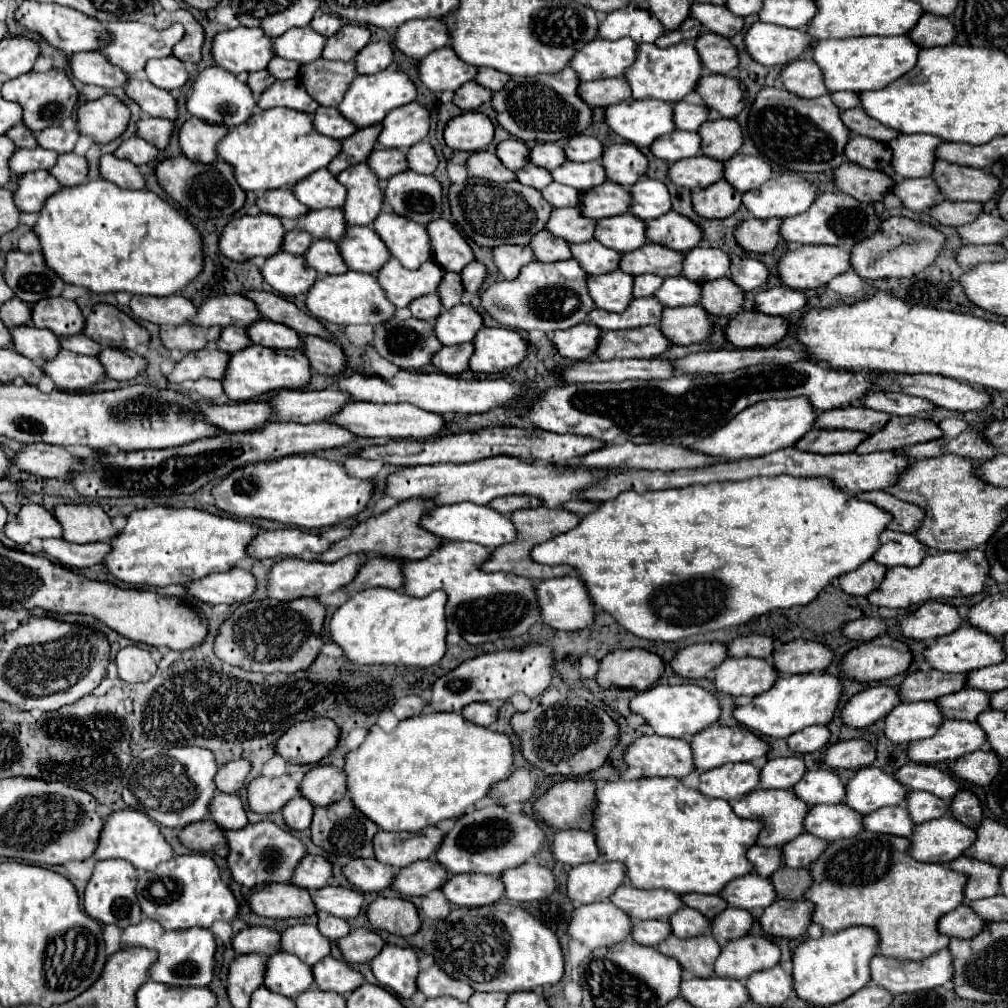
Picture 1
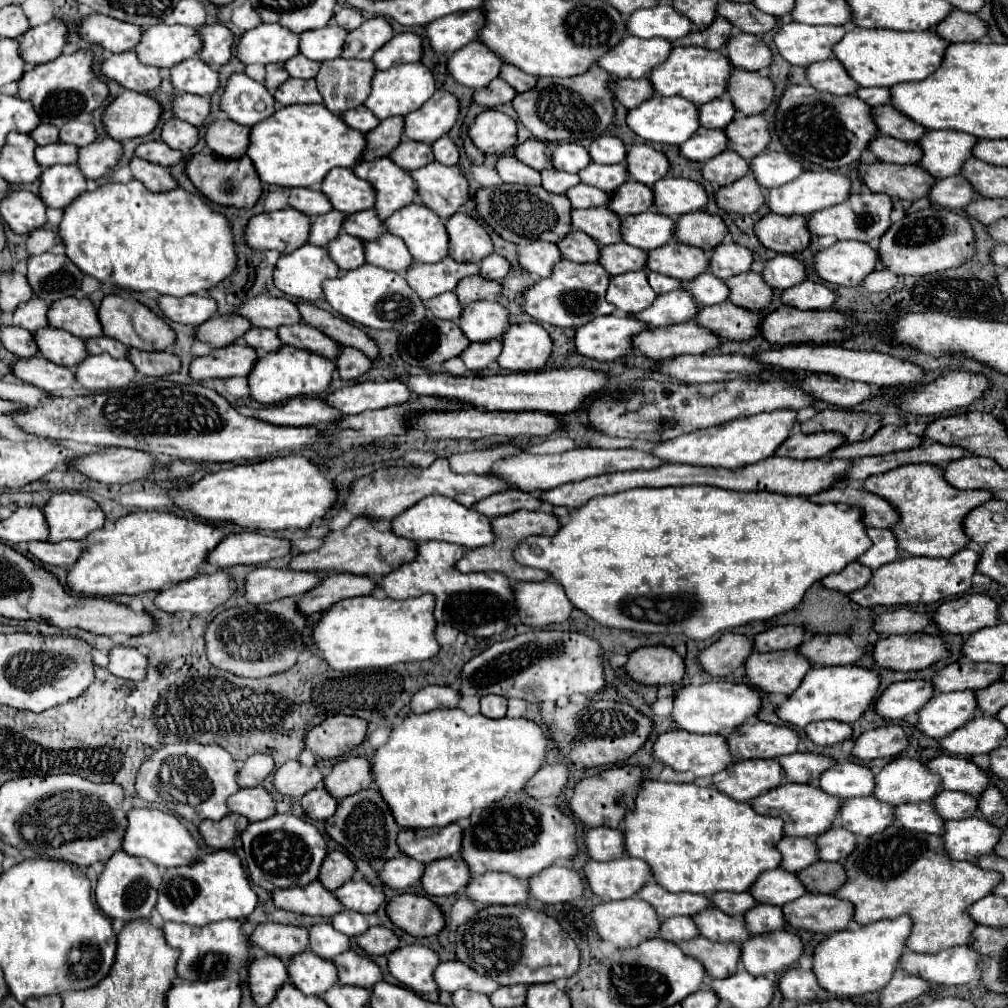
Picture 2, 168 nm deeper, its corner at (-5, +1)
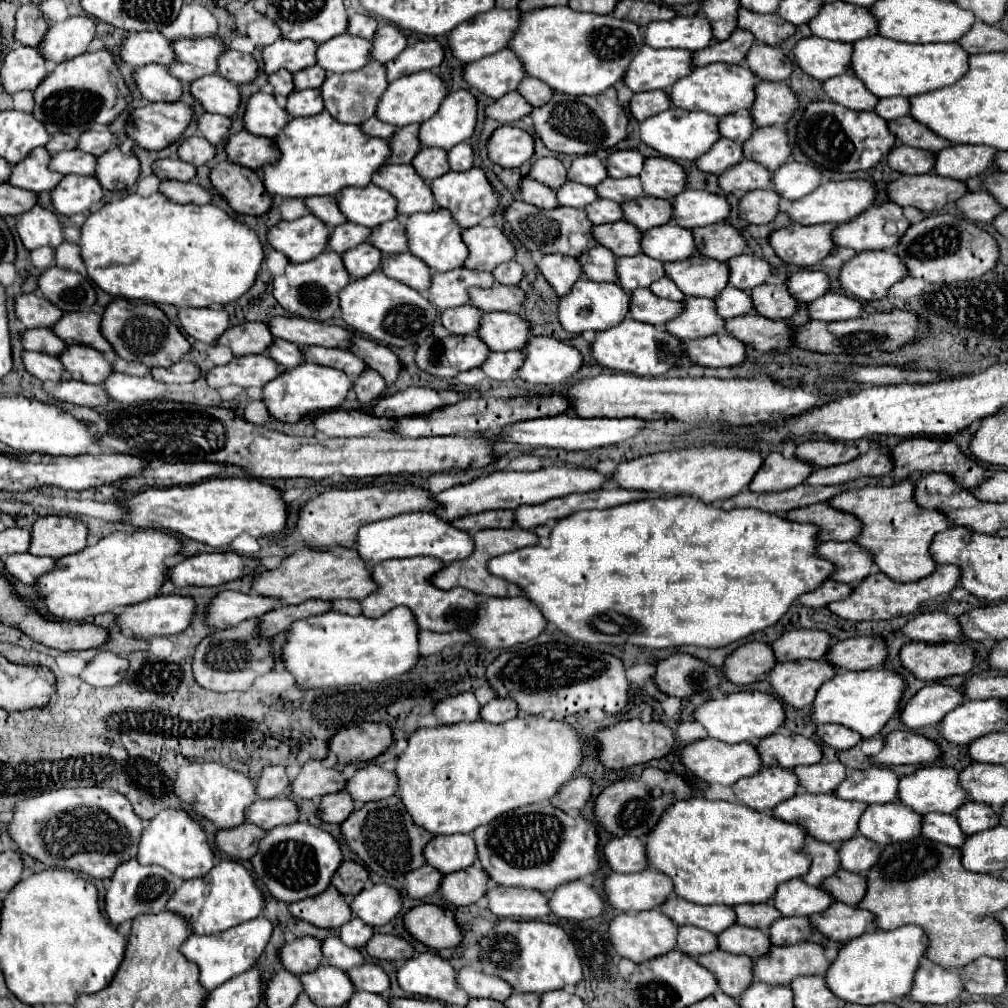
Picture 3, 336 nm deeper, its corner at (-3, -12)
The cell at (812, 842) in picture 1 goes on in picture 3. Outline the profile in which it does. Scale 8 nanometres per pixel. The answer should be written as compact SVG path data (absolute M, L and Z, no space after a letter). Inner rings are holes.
M854 836L840 844L840 862L844 870L850 872L868 872L882 854L882 846L874 844L866 836Z

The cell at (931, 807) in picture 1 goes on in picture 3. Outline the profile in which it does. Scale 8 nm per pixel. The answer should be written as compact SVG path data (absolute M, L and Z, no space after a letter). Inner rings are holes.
M968 800L958 812L958 822L962 824L962 830L970 836L970 834L976 834L976 832L982 832L982 830L988 830L988 828L994 828L1002 822L1000 814L988 806L988 804L982 804L982 802L974 802L974 800Z

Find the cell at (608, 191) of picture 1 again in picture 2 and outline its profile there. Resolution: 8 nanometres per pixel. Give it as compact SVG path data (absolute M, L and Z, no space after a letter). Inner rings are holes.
M626 181L610 195L608 209L612 209L616 215L636 215L636 213L620 213L620 211L648 211L652 207L652 189L638 183L638 181Z

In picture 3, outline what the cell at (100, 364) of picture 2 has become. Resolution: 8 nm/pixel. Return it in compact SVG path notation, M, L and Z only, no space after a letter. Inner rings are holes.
M114 372L108 376L104 382L104 390L110 394L112 400L130 404L130 406L140 406L148 400L158 400L166 394L166 386L152 376L136 378L136 376L126 376L122 372Z

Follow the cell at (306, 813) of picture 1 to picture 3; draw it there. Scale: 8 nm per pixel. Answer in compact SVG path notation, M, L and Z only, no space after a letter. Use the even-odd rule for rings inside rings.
M334 792L334 794L326 794L320 802L320 818L330 822L330 824L340 824L344 822L352 810L354 810L356 802L348 792Z

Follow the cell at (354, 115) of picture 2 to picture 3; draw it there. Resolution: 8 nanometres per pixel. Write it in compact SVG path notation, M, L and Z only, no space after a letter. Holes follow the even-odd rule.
M372 116L370 120L366 120L360 128L362 128L366 134L378 136L378 138L390 138L390 136L394 136L394 132L396 132L396 126L386 124L386 122L382 122L382 120L374 118L374 116Z

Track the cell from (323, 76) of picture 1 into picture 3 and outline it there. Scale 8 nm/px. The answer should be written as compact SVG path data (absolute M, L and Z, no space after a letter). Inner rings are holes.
M370 62L360 70L344 72L344 74L328 74L322 84L322 98L324 110L330 112L338 122L344 124L362 124L374 116L376 106L388 88L386 80L386 66L380 62Z

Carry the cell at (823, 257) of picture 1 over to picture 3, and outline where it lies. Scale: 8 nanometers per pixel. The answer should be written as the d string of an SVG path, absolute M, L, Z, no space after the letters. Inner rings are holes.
M894 250L858 252L840 272L842 288L858 300L882 300L892 284L908 276L904 262Z

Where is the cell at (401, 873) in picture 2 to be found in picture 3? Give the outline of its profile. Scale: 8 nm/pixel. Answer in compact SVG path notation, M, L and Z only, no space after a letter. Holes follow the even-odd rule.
M424 864L422 868L406 874L408 886L406 886L406 894L410 898L426 898L428 894L434 894L440 884L442 884L444 874L440 870L436 870L430 864Z

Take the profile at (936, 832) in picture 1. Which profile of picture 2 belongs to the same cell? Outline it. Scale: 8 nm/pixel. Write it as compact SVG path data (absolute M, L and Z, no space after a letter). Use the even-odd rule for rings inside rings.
M968 817L944 823L944 849L954 861L976 861L980 855L992 853L1000 839L1000 829L982 817Z

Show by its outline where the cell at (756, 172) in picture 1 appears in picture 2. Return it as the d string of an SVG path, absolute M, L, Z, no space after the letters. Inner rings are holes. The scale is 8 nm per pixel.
M762 152L750 159L750 173L762 189L780 187L802 173L802 165L786 152Z

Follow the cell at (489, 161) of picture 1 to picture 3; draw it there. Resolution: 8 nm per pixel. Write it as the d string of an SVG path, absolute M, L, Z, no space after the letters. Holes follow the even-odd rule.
M524 178L520 182L520 188L522 188L522 200L528 204L534 204L538 208L556 208L558 206L556 192L532 178Z

